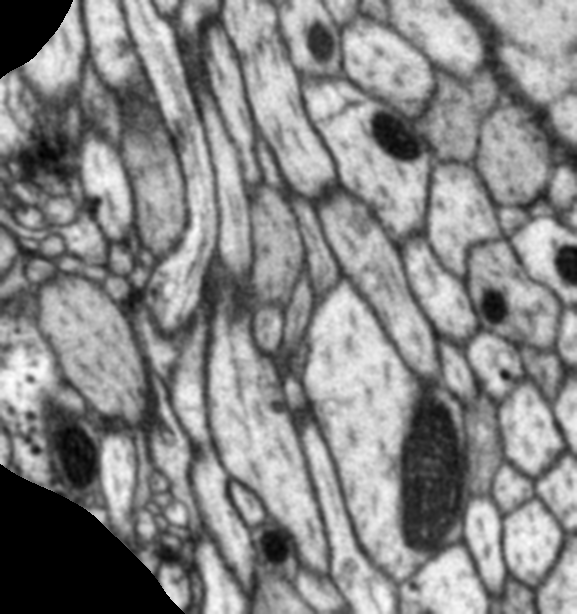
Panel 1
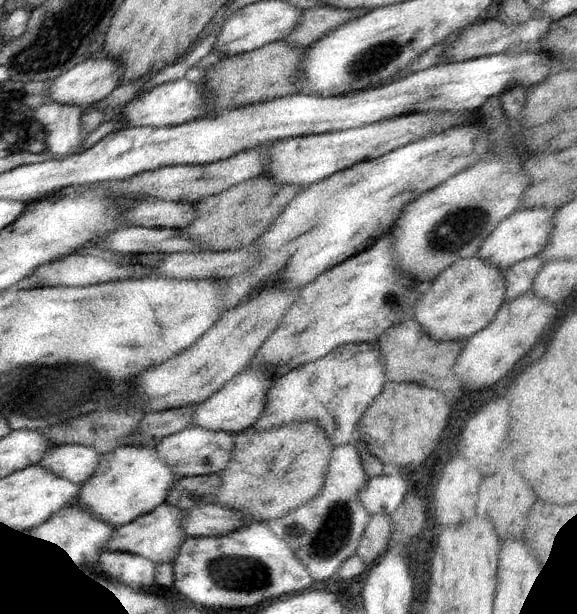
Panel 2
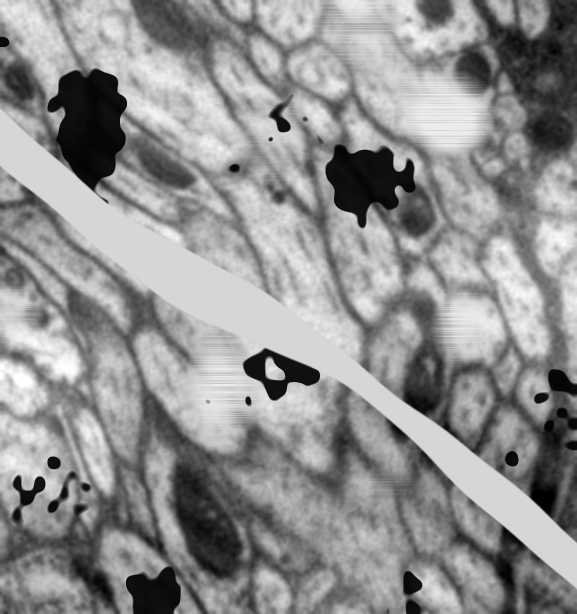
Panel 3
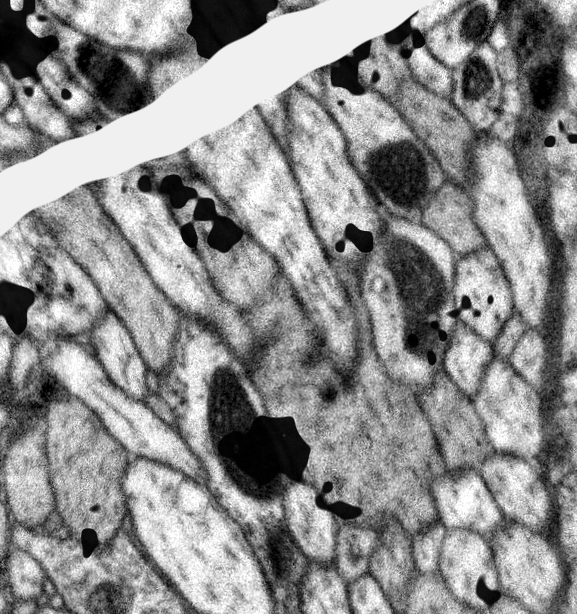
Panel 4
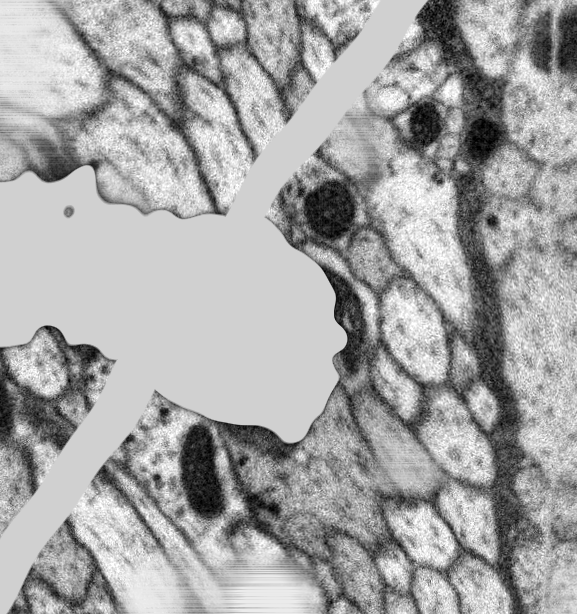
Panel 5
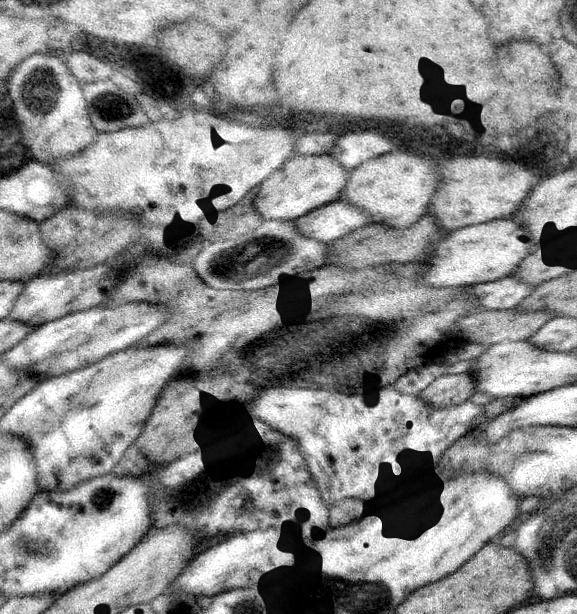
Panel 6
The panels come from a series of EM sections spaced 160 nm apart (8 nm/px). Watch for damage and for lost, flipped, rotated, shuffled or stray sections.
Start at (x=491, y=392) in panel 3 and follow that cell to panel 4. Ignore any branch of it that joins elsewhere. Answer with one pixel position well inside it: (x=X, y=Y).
(x=464, y=358)

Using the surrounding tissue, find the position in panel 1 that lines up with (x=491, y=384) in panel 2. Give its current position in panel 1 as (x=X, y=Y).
(x=499, y=78)

